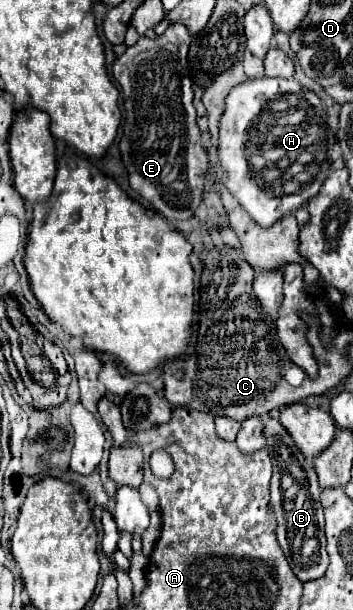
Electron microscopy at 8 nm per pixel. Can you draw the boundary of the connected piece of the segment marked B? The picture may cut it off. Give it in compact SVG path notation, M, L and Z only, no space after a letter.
M269 417L263 419L263 437L267 441L267 449L273 463L271 477L271 511L277 519L277 541L289 559L293 573L301 581L317 579L327 569L327 551L325 551L325 531L323 531L323 507L319 503L321 487L317 483L317 475L313 463L309 463L297 445L293 443L287 429L279 423L279 419Z

